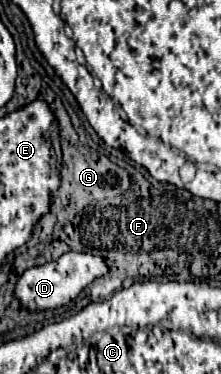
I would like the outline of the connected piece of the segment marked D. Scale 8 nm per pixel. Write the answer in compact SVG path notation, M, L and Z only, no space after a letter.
M68 251L58 261L50 261L46 265L24 271L16 285L16 297L28 309L56 309L72 301L88 283L92 283L96 277L104 275L106 271L108 271L108 265L104 263L104 259L96 255Z

